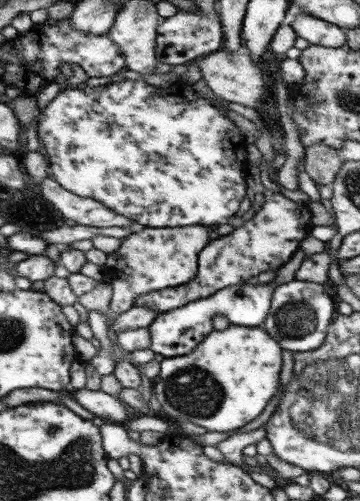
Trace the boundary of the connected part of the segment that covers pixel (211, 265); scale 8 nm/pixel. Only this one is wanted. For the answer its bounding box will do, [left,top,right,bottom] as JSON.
[134,189,313,313]

